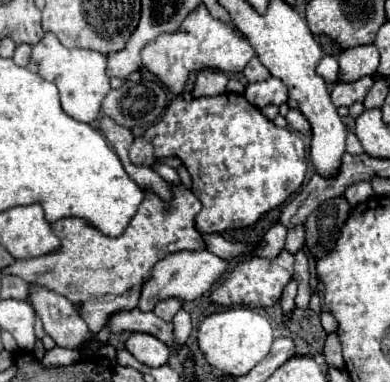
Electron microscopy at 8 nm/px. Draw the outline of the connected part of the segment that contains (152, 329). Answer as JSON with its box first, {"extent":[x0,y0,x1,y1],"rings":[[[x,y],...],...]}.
{"extent":[107,311,173,345],"rings":[[[119,311],[119,315],[111,315],[107,321],[107,329],[111,333],[131,331],[131,333],[149,333],[155,335],[165,345],[173,345],[173,325],[161,321],[155,313],[135,311]]]}

